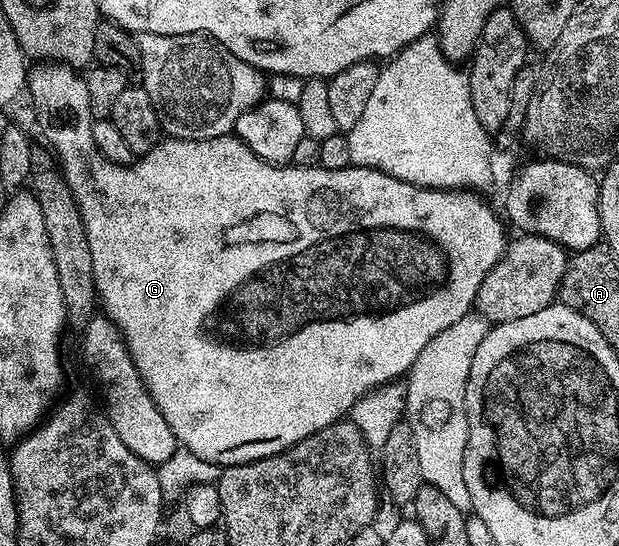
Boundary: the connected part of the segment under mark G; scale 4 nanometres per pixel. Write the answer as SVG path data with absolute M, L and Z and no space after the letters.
M39 62L28 71L25 88L28 93L31 91L31 100L35 103L35 112L39 115L39 124L43 127L44 134L47 135L48 142L46 141L46 143L49 145L50 151L58 158L63 176L67 179L67 185L71 187L77 206L81 210L81 218L85 222L85 234L89 238L89 250L93 250L93 278L95 279L95 290L98 299L101 301L102 311L119 327L119 332L127 344L129 354L133 358L133 362L137 366L137 370L141 374L141 378L145 382L151 397L157 402L161 414L165 414L165 422L169 422L176 441L186 451L197 454L197 458L201 458L205 462L213 462L220 466L244 464L245 462L253 462L266 456L272 456L278 452L284 452L289 446L301 442L301 438L305 438L309 434L317 434L317 430L325 430L325 426L335 424L337 421L344 419L350 413L351 407L373 389L380 388L382 384L390 384L406 377L413 366L413 362L417 362L417 354L421 354L421 350L425 350L425 345L429 342L429 338L437 338L437 334L441 330L468 319L467 311L472 311L475 308L477 290L481 290L481 282L485 282L485 274L489 274L489 270L493 270L493 266L497 266L497 262L503 256L503 253L507 251L509 235L507 236L506 230L503 229L504 221L501 216L501 221L499 221L498 214L479 197L482 195L478 191L422 188L419 184L410 184L401 178L393 178L377 168L356 168L352 166L341 170L325 170L318 166L314 168L297 168L282 164L270 164L261 158L257 158L257 154L253 154L253 150L249 150L249 146L245 146L245 142L241 142L239 137L234 134L209 138L208 140L163 138L160 139L159 143L154 144L149 151L142 153L138 157L139 164L138 160L128 165L114 164L112 160L107 160L103 157L101 150L97 150L97 142L93 142L93 119L90 114L89 90L86 89L84 77L82 75L78 76L75 72L78 71L70 64Z

